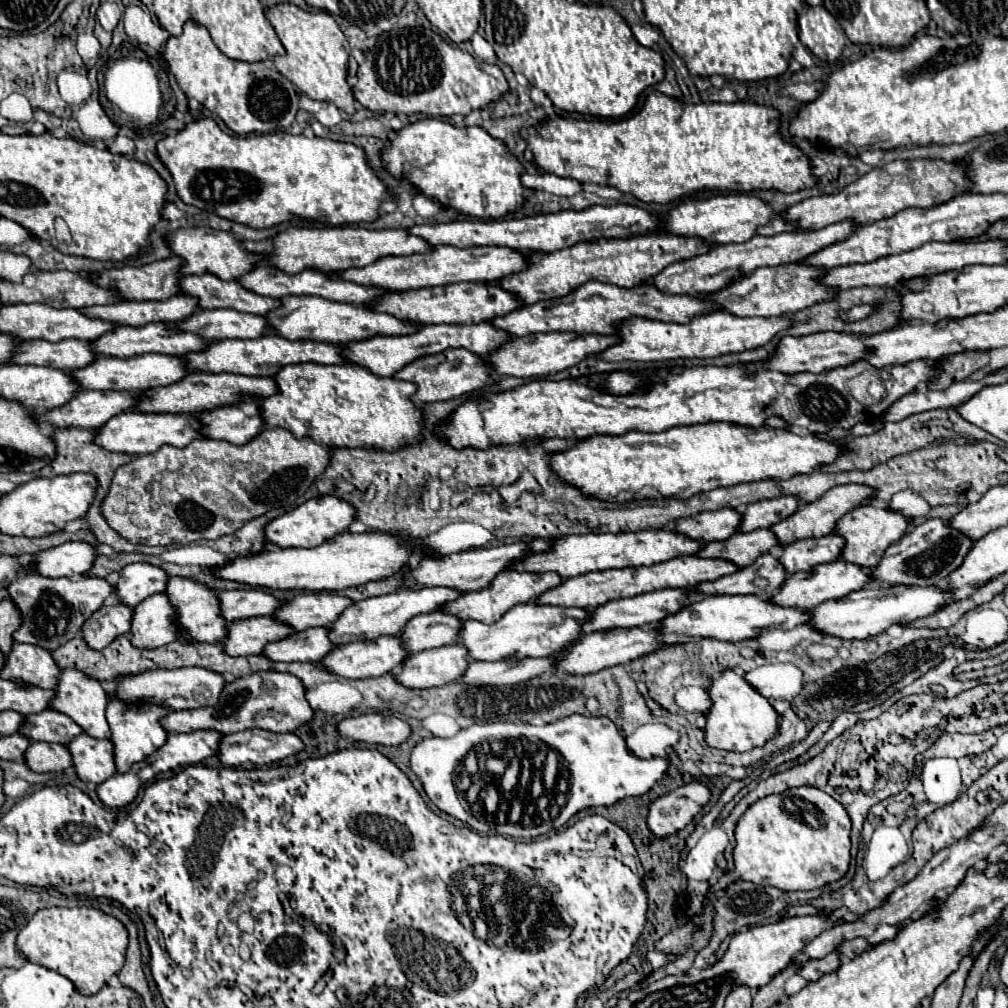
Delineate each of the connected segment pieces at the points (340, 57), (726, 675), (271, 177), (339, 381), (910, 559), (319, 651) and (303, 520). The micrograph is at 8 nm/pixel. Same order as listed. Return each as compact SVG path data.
M277 3L269 7L267 19L285 47L285 55L277 55L273 59L275 69L289 81L293 81L311 99L335 103L341 111L353 115L355 97L347 85L347 61L351 47L347 45L347 39L335 19L323 11L307 13L293 3Z
M723 671L721 677L711 679L707 689L711 697L711 709L705 713L705 743L713 749L725 751L749 751L763 745L777 733L779 715L771 703L761 697L745 679L735 671Z
M199 119L185 125L175 135L163 137L157 143L157 153L163 165L169 169L175 191L183 203L229 221L249 225L253 229L265 229L293 219L327 223L331 227L371 223L379 217L379 205L391 199L385 185L365 163L363 149L353 143L339 143L307 135L289 135L281 131L239 137L221 131L221 127L213 119Z
M285 365L273 379L279 385L279 393L275 393L275 397L255 397L259 411L263 413L265 427L281 427L293 437L311 437L327 447L373 445L393 451L405 443L419 441L421 409L409 399L417 389L413 383L379 377L367 369L351 365Z
M927 519L923 525L913 527L911 533L903 537L903 541L887 547L887 553L883 553L883 561L879 561L879 565L871 569L871 579L887 585L943 585L945 577L961 565L971 545L973 541L967 539L963 533L947 527L947 521Z
M313 627L299 633L291 633L283 637L283 641L273 641L263 647L263 657L271 657L271 661L301 661L301 663L317 663L321 661L335 645L327 637L325 627Z
M319 495L271 519L265 525L265 541L277 547L317 547L323 541L331 539L333 535L345 531L353 519L355 519L355 509L347 501L335 495Z

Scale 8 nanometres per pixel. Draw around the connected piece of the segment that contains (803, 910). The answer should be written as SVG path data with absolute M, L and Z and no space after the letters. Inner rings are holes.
M806 904L806 905L797 905L797 906L791 906L788 908L786 912L786 916L788 917L794 917L794 916L806 916L806 915L814 915L819 912L818 909L813 907L812 905Z

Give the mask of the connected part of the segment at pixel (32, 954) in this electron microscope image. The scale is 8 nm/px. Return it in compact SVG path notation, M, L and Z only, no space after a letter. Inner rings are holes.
M51 907L39 909L19 931L17 947L27 955L29 961L65 975L83 995L93 995L123 967L127 929L119 919L103 913L101 909Z

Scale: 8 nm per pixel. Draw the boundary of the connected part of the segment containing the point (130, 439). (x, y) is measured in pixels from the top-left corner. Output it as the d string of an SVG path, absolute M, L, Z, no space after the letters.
M121 413L119 417L111 417L103 429L95 431L95 445L103 445L103 449L113 453L127 455L147 455L155 453L161 445L185 447L193 439L199 439L197 433L199 423L191 415L171 415L171 413Z

